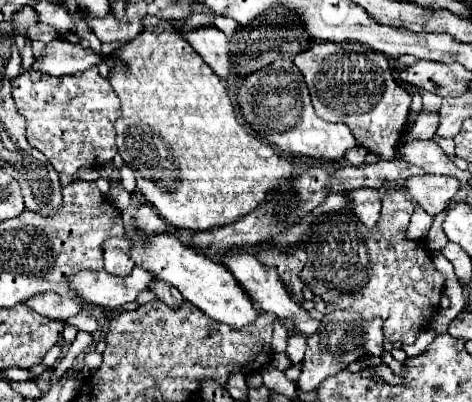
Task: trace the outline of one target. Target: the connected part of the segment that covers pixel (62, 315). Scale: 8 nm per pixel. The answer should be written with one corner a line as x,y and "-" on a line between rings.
48,292
44,296
34,296
32,300
28,300
28,306
32,310
36,310
38,314
42,314
50,320
58,320
58,322
66,322
70,316
74,316
82,310
82,304
64,300
62,296
56,296
52,292

